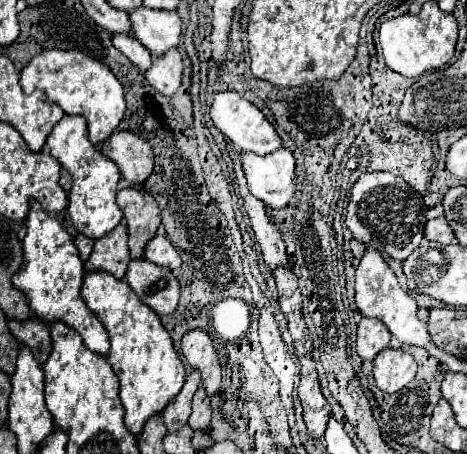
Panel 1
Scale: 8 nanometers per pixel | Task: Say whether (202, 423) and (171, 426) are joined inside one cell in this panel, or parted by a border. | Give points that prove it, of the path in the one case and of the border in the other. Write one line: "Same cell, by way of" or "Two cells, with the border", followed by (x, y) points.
Two cells, with the border (188, 424), (188, 419), (191, 415), (191, 404), (193, 401), (193, 396), (196, 394), (196, 391), (198, 390), (198, 387), (200, 387), (201, 384)

